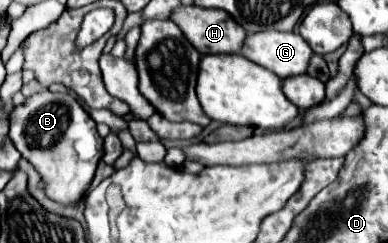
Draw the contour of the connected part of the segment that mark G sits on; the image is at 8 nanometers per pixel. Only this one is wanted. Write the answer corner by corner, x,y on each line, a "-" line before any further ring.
257,32
249,34
241,50
251,62
269,68
279,78
305,74
313,58
311,46
297,32

